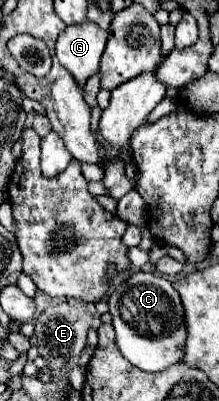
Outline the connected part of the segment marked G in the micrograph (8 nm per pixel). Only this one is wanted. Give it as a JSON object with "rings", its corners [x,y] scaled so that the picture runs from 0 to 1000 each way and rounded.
{"rings":[[[416,52],[306,67],[260,97],[260,147],[342,192],[361,212],[388,212],[397,192],[443,182],[452,147],[489,107],[489,77],[452,72]]]}

